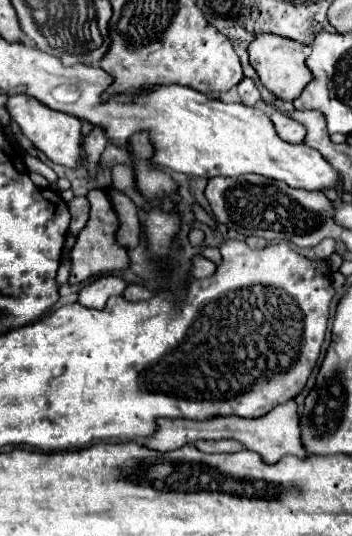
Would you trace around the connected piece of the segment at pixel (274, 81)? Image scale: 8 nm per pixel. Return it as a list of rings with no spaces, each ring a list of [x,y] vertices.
[[[259,34],[255,42],[249,44],[249,60],[251,66],[255,68],[259,80],[263,86],[273,92],[275,98],[283,102],[291,102],[301,96],[301,92],[307,88],[307,84],[313,80],[313,72],[309,72],[305,64],[305,54],[303,54],[303,44],[295,42],[291,38],[275,36],[275,34]]]

